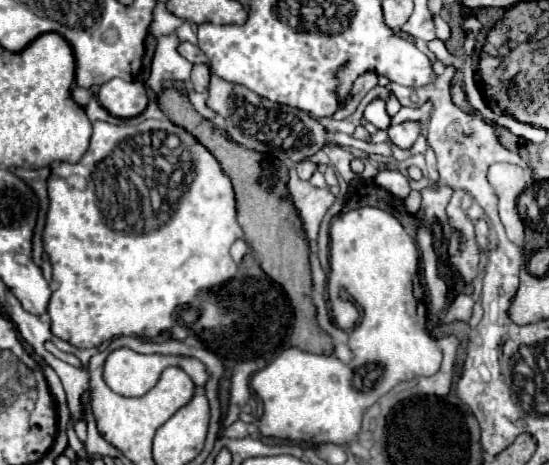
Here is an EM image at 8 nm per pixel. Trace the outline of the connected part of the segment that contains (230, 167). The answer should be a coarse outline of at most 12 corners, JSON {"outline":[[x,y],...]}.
{"outline":[[178,88],[158,106],[234,184],[238,222],[296,314],[290,344],[332,354],[312,302],[310,248],[286,180],[200,116]]}

